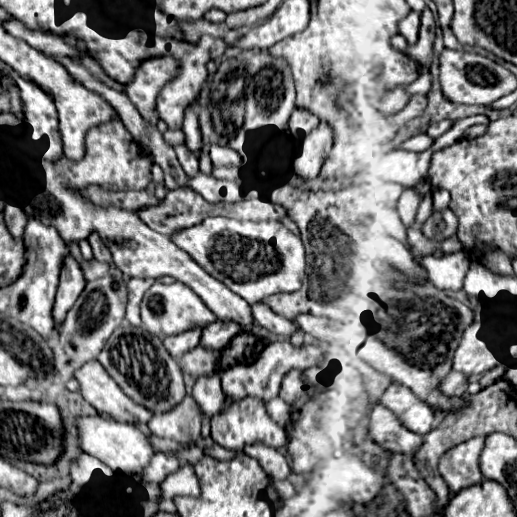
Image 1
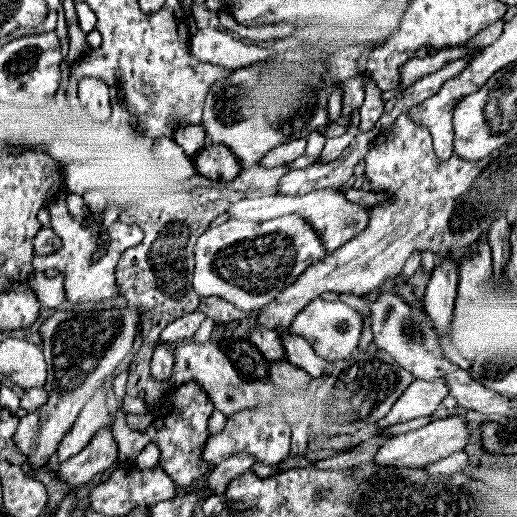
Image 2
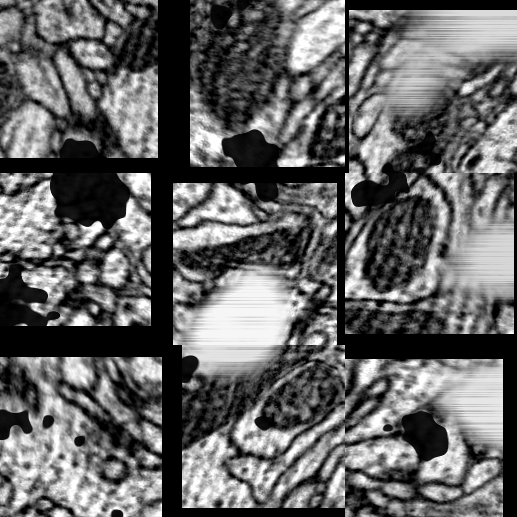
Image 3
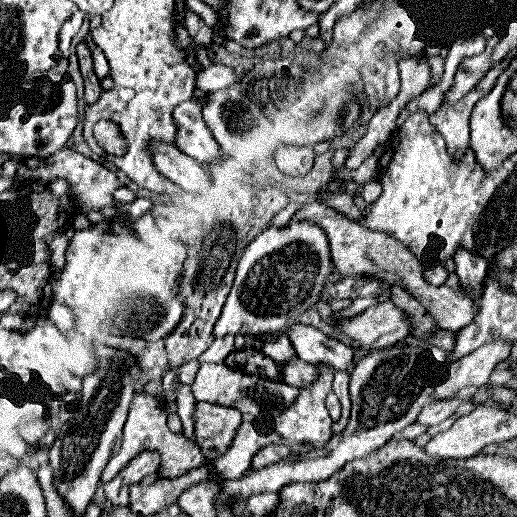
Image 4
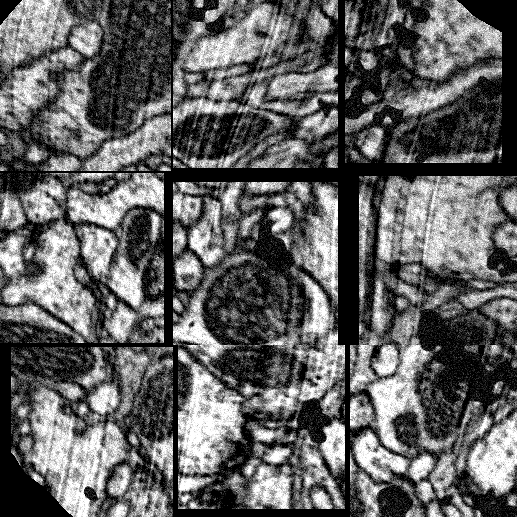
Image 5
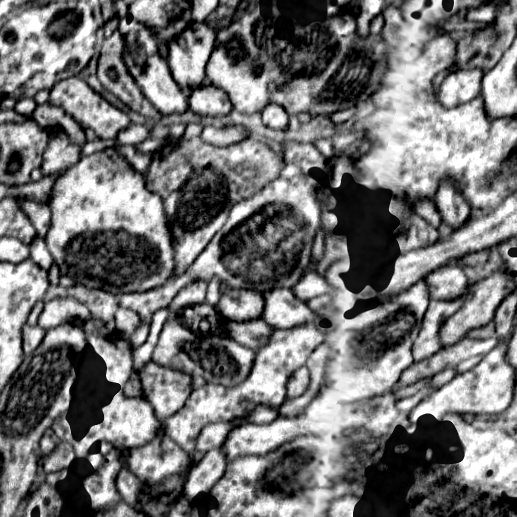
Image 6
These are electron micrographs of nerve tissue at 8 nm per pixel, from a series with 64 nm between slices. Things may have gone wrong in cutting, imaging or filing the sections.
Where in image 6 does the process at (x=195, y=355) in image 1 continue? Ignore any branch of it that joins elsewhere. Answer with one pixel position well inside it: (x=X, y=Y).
(x=255, y=334)

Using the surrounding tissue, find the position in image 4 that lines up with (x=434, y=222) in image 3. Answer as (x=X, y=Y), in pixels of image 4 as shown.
(x=302, y=243)

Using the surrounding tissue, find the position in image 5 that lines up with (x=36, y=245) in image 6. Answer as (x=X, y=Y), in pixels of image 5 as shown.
(x=135, y=463)

